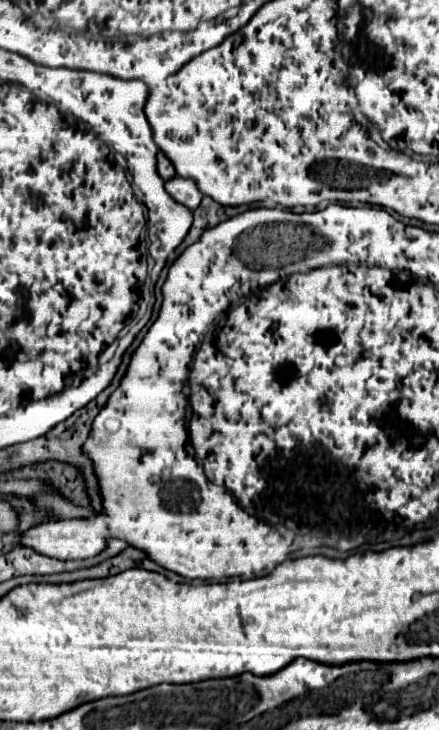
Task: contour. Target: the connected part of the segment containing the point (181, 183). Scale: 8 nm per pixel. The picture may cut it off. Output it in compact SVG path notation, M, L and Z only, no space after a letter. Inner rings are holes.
M174 177L174 179L166 181L166 191L176 203L186 205L190 211L194 211L202 199L202 193L196 191L196 183L192 183L190 179L184 179L184 177Z

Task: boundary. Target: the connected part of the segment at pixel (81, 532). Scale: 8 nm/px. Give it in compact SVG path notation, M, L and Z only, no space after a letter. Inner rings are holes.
M94 515L90 519L68 519L68 521L50 521L30 527L26 533L20 535L20 545L32 547L40 555L54 557L54 559L86 559L94 557L106 547L108 529L104 515Z

